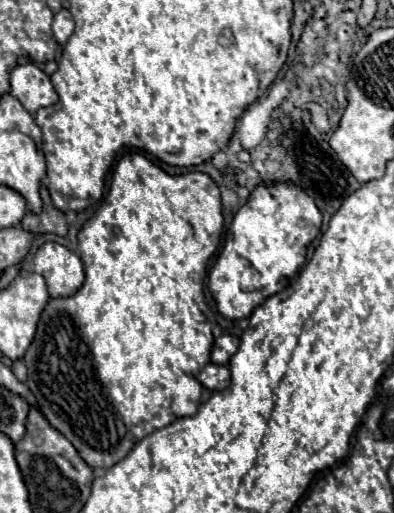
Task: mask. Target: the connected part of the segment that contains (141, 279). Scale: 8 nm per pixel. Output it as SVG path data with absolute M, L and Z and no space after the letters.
M136 151L136 153L126 153L118 161L106 199L96 209L92 219L88 219L84 223L84 227L80 229L78 253L80 253L80 259L84 263L86 281L70 297L48 299L48 303L46 303L42 315L40 315L36 335L34 335L30 347L24 355L24 363L28 367L26 385L34 393L42 415L48 419L48 423L56 431L60 431L76 447L78 455L90 467L112 467L112 465L116 465L148 433L152 433L160 427L166 427L168 423L172 423L180 417L194 415L198 411L202 385L198 383L196 375L210 363L210 349L212 349L212 341L214 341L212 327L206 319L208 305L204 301L204 279L206 279L208 263L214 257L214 253L218 251L222 227L224 227L224 217L222 217L222 205L220 205L220 189L208 173L190 171L190 173L184 173L184 175L170 175L164 169L160 169L158 165L154 165L148 157L144 157L142 153Z

